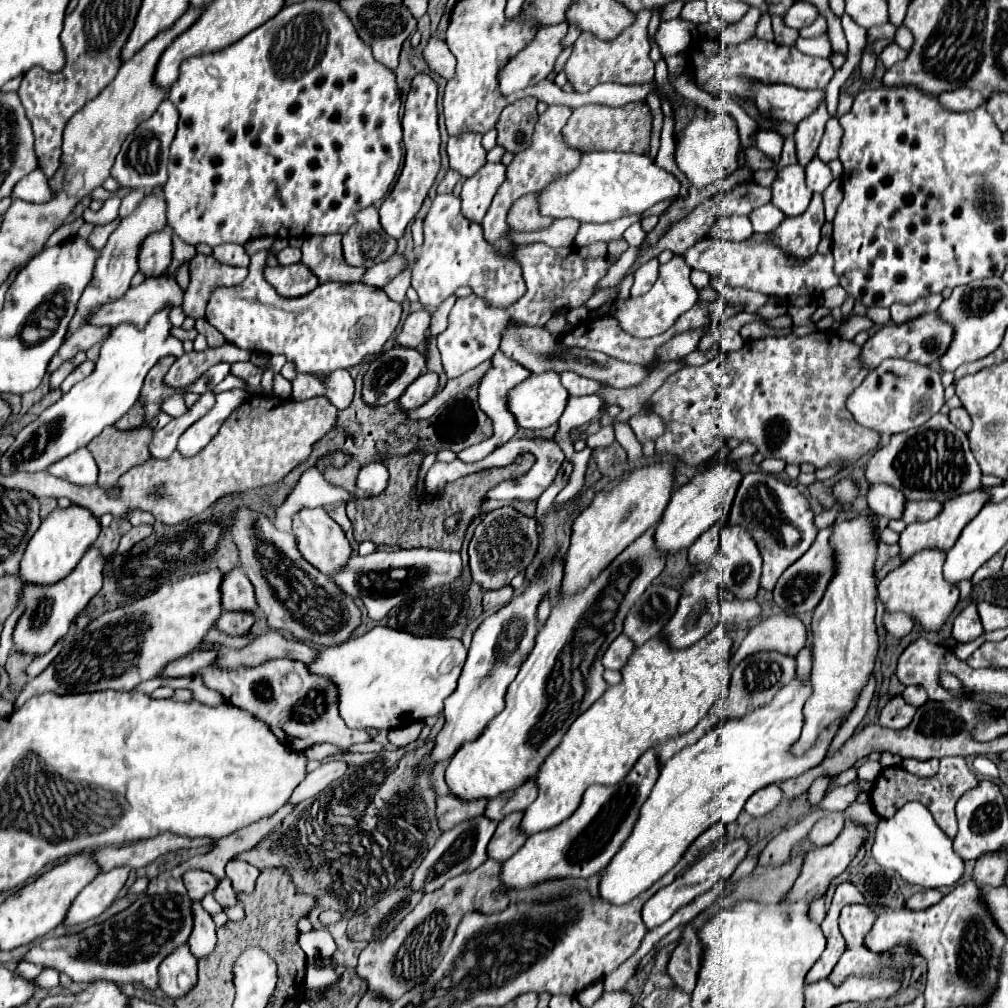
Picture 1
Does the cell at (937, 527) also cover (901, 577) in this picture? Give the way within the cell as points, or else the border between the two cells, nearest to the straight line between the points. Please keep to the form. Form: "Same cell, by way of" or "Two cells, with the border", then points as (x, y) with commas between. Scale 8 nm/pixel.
Two cells, with the border (903, 561), (909, 560), (914, 554), (917, 554), (918, 552), (921, 552), (925, 549), (936, 549), (946, 552)

